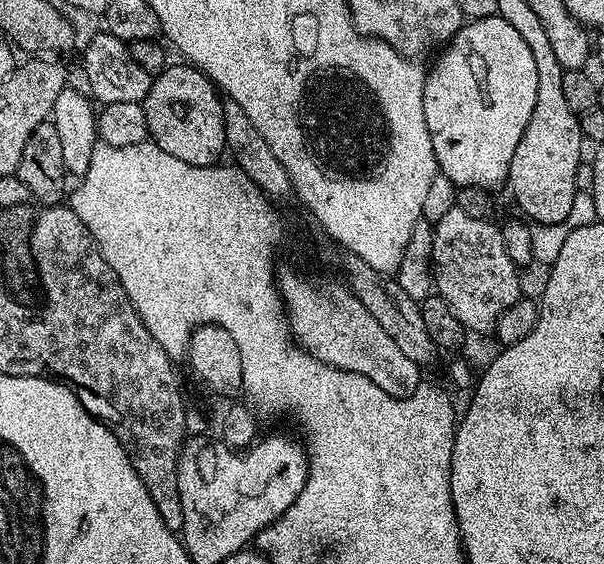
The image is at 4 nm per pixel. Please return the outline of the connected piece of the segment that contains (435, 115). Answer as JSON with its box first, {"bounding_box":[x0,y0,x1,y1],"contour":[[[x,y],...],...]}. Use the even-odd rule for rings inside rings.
{"bounding_box":[424,17,536,191],"contour":[[[485,17],[479,21],[467,20],[459,29],[453,39],[446,42],[444,48],[437,54],[434,66],[426,73],[424,83],[424,123],[428,123],[428,135],[432,135],[432,151],[436,155],[436,163],[440,172],[452,179],[456,187],[467,185],[468,187],[480,187],[487,191],[495,191],[507,184],[510,175],[510,164],[512,154],[516,152],[516,147],[520,147],[520,139],[524,135],[524,127],[528,127],[528,119],[532,119],[532,107],[536,107],[536,59],[532,55],[532,50],[528,48],[528,43],[524,43],[523,37],[516,32],[516,27],[508,23],[502,17]]]}

